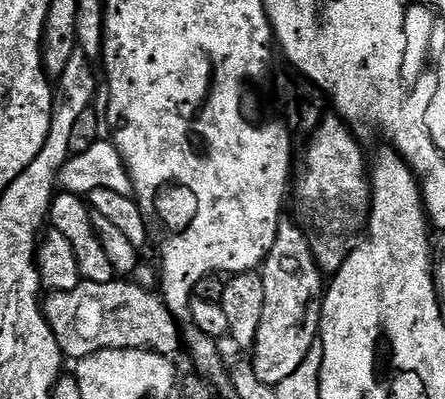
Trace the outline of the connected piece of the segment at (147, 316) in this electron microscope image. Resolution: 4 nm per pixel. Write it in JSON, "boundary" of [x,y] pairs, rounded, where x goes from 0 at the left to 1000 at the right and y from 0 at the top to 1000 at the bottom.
{"boundary":[[[187,699],[173,719],[117,732],[115,747],[94,757],[94,779],[144,897],[184,900],[229,875],[337,875],[378,890],[400,880],[407,815],[375,777],[360,737],[285,704],[292,702],[222,709],[216,699]]]}

